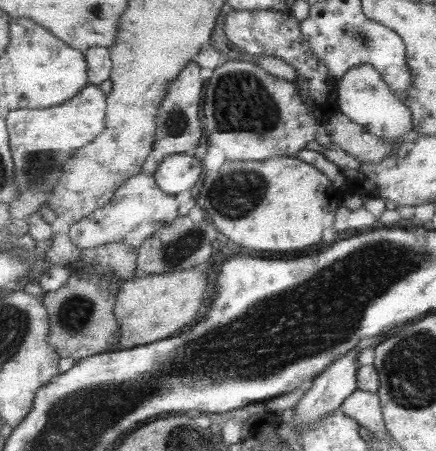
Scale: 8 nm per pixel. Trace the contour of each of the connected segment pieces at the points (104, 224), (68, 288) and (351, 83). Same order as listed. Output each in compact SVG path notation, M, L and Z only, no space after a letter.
M139 173L125 181L113 200L90 217L70 226L69 236L82 250L94 250L109 243L123 243L139 250L155 232L169 226L179 217L179 204L175 195L161 189L154 175Z
M76 263L62 272L67 277L63 286L47 292L43 297L51 319L51 332L47 338L49 343L59 351L61 358L72 358L75 361L117 350L121 341L121 324L115 318L115 292L105 290L99 280L91 280L87 272L76 272Z
M359 64L349 68L347 74L338 82L339 106L341 113L346 114L357 124L365 125L369 133L385 137L398 145L397 138L414 130L412 109L402 100L401 94L393 92L393 88L383 80L383 74L371 64Z

